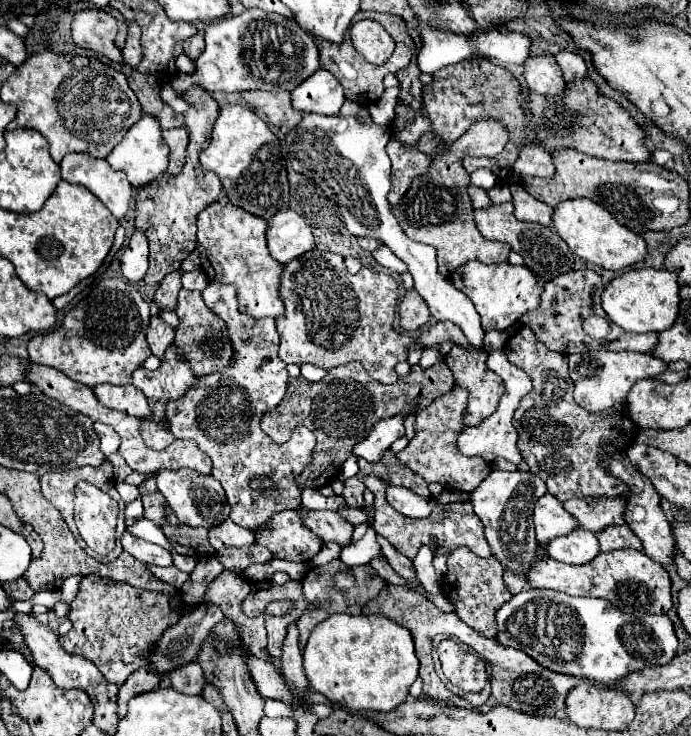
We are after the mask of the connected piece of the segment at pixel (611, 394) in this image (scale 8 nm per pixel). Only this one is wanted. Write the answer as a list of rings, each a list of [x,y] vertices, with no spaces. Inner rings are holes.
[[[588,351],[568,357],[570,377],[574,381],[574,399],[580,407],[588,411],[602,411],[608,407],[620,407],[626,403],[630,387],[638,379],[648,379],[650,375],[666,371],[666,363],[650,353],[638,351]]]

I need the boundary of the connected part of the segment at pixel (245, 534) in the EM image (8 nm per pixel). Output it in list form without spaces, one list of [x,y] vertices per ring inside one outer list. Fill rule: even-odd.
[[[226,519],[224,523],[210,529],[210,545],[216,551],[224,547],[248,547],[252,545],[252,531]]]

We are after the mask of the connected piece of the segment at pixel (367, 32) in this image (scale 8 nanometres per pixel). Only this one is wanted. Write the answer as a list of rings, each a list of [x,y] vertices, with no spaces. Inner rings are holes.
[[[364,19],[352,25],[350,29],[352,43],[360,55],[364,55],[370,63],[384,63],[396,47],[396,41],[384,31],[384,27],[372,19]]]

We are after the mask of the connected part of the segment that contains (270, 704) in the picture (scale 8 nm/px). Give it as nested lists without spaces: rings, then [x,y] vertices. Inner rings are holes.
[[[274,699],[266,701],[266,709],[264,711],[266,711],[268,717],[290,717],[292,715],[292,707],[290,705],[274,701]]]

